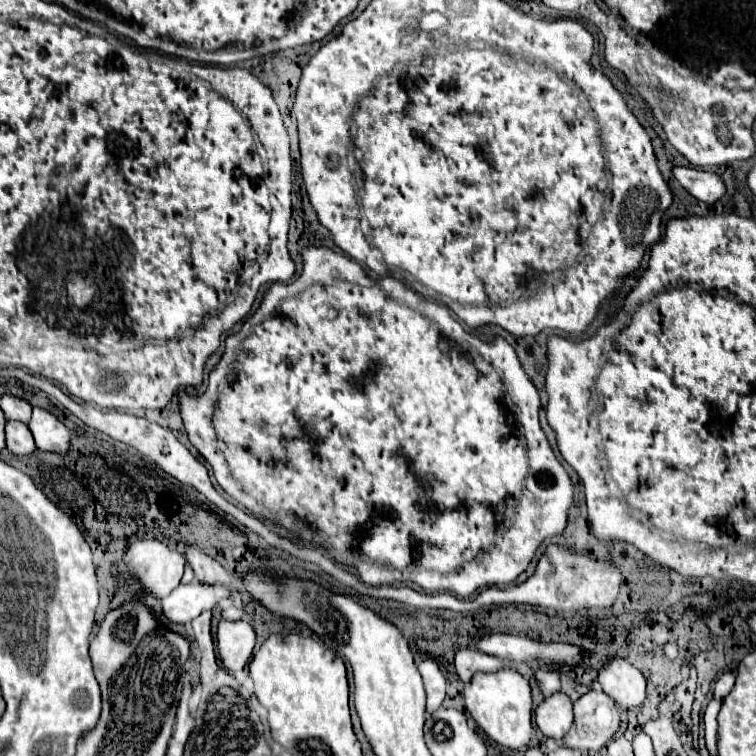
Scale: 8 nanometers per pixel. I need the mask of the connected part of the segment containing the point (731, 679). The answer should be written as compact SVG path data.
M735 671L723 673L713 687L713 699L717 699L717 701L725 699L725 695L729 695L729 691L733 689L733 683L735 683Z

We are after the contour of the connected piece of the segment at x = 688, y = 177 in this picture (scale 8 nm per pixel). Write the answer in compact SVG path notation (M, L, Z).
M675 167L673 175L695 199L707 205L719 201L725 195L725 185L715 173L701 171L695 167Z

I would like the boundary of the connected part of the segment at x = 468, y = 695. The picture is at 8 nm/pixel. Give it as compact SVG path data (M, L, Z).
M505 667L505 671L495 673L475 673L471 683L465 687L465 707L475 719L475 723L501 747L507 747L511 751L519 751L531 743L533 735L533 699L529 683L523 679L523 675L511 667Z

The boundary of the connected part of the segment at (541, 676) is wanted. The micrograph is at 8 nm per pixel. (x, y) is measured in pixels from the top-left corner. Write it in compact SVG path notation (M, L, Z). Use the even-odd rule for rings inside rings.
M539 669L539 671L535 673L535 679L537 679L539 689L541 689L541 693L543 693L545 697L549 697L549 695L561 691L559 671L543 671L543 669Z

